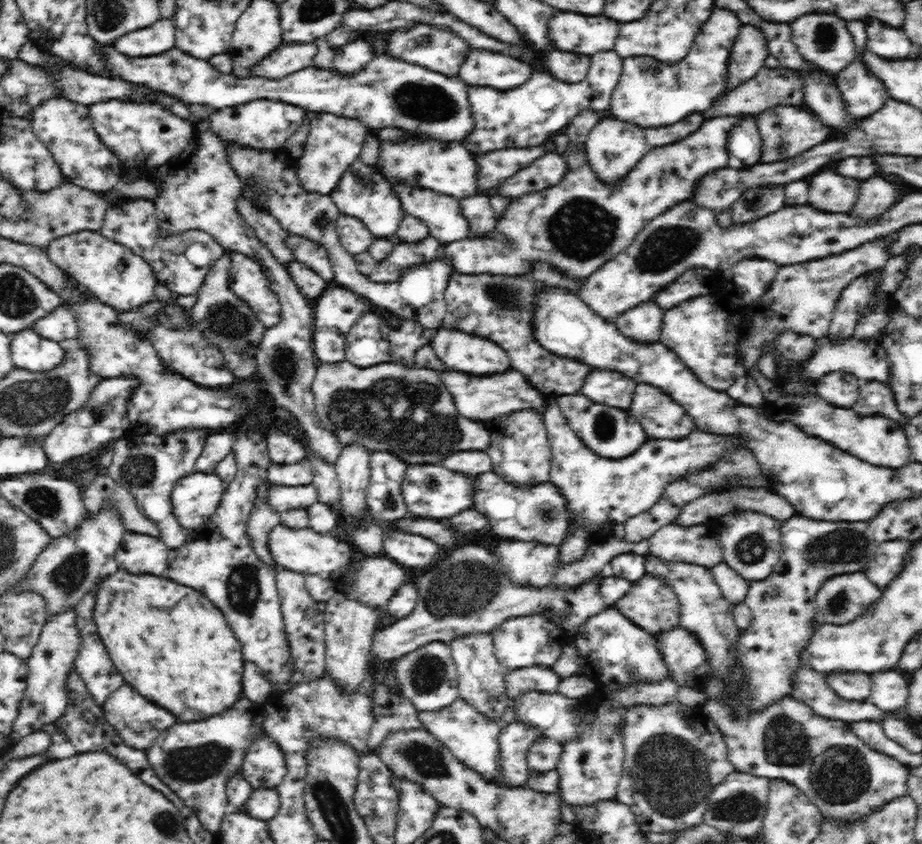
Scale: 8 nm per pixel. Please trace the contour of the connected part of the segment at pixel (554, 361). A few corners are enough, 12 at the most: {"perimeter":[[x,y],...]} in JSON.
{"perimeter":[[449,274],[443,328],[488,336],[557,398],[592,370],[534,335],[542,284]]}

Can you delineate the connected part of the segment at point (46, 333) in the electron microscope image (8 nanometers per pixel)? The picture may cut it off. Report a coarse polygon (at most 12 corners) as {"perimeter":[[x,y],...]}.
{"perimeter":[[70,303],[56,306],[31,329],[46,340],[62,342],[78,335]]}

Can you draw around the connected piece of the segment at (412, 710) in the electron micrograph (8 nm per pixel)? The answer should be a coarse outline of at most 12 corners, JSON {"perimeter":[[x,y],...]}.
{"perimeter":[[374,687],[376,720],[367,740],[380,748],[396,732],[424,730],[419,711],[400,694]]}

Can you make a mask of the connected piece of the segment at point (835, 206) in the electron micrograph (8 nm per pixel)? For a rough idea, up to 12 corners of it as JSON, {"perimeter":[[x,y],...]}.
{"perimeter":[[826,170],[812,176],[808,205],[850,213],[860,181]]}

